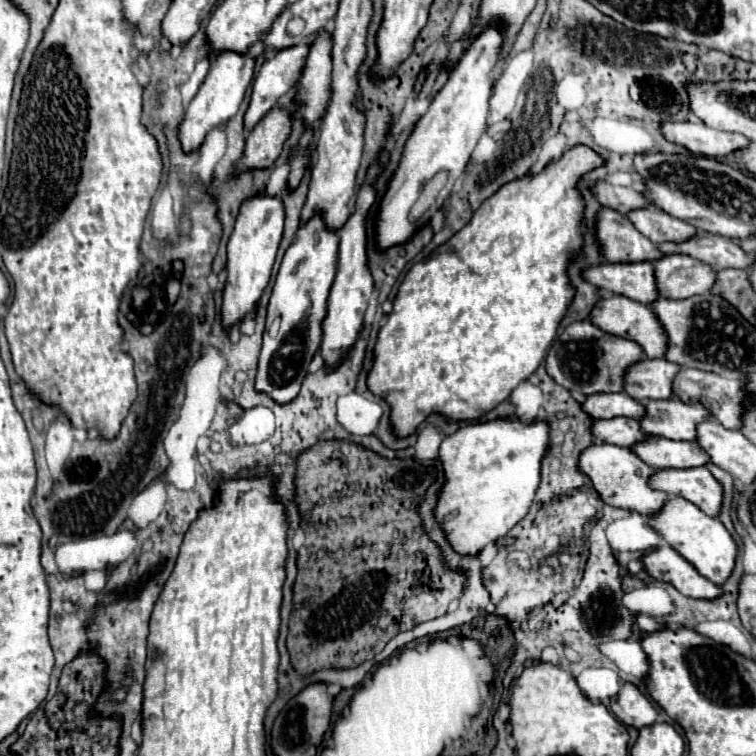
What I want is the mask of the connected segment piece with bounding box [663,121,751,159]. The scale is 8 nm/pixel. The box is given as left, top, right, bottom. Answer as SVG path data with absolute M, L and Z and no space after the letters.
M681 121L681 123L663 123L663 133L669 141L689 149L691 153L705 157L725 157L735 151L745 149L751 141L737 133L725 133L711 129L703 123Z

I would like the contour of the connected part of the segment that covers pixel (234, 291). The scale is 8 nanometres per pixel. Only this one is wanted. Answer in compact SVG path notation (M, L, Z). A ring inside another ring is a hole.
M261 191L261 195L253 195L253 199L245 199L245 203L241 203L241 211L227 245L227 283L221 307L225 329L233 329L257 305L271 277L277 247L283 237L283 225L285 207L279 197L269 197L265 191Z

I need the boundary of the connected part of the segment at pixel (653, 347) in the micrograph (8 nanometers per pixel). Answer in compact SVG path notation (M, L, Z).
M613 295L613 297L605 297L601 299L595 307L593 307L593 313L591 313L591 321L611 333L611 335L617 335L617 337L625 337L625 339L631 339L631 341L637 341L645 355L649 359L659 359L659 357L665 357L665 351L669 347L669 341L667 341L667 335L665 335L665 329L661 327L661 321L657 319L657 313L649 307L649 305L643 305L643 303L637 303L629 297L623 297L623 295Z

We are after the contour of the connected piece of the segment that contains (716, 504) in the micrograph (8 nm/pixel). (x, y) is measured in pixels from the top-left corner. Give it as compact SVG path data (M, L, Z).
M707 467L661 469L649 479L649 485L653 489L661 489L669 495L677 495L695 503L711 517L719 517L723 505L723 487Z

